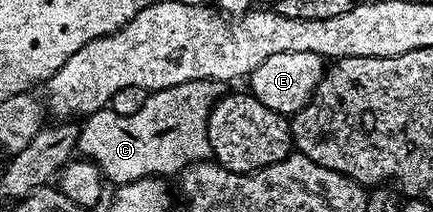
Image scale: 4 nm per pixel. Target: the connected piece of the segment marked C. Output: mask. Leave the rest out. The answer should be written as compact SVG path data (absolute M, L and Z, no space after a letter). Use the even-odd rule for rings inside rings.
M188 80L186 83L175 84L174 87L153 90L138 112L122 116L111 107L99 109L83 118L79 137L76 140L81 158L91 159L100 168L103 180L119 187L132 181L141 181L144 177L173 173L179 175L188 168L190 163L204 163L212 157L209 141L209 113L222 95L219 82L206 80Z

